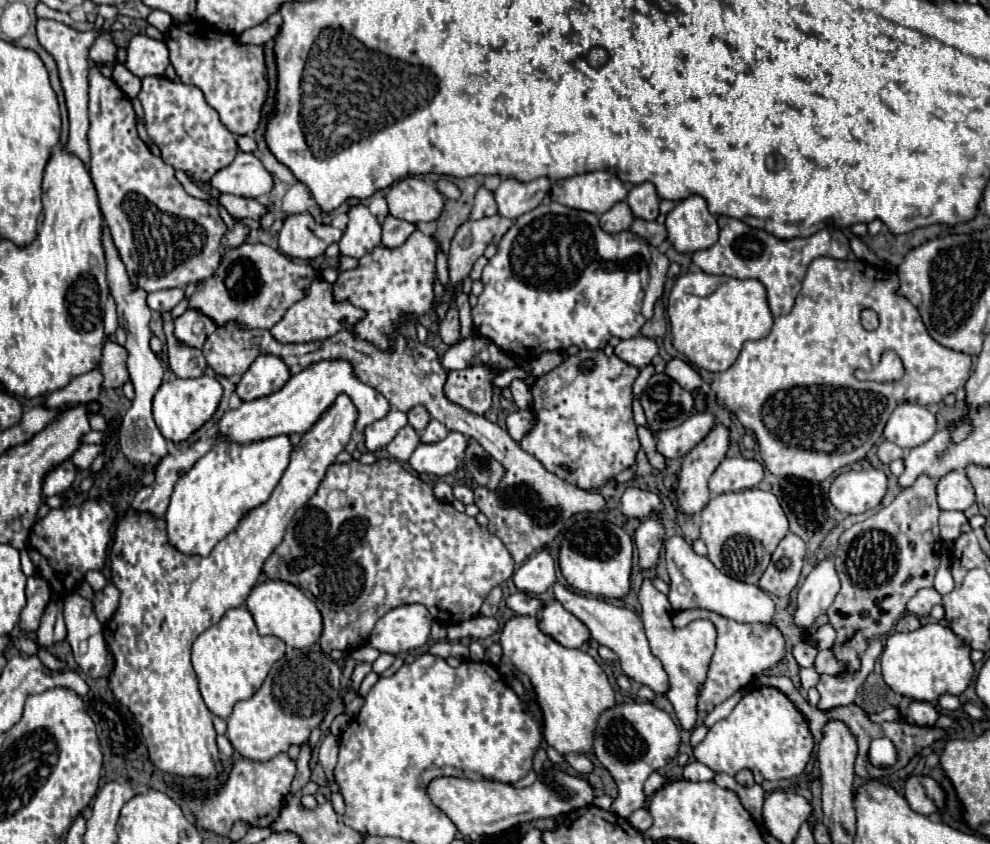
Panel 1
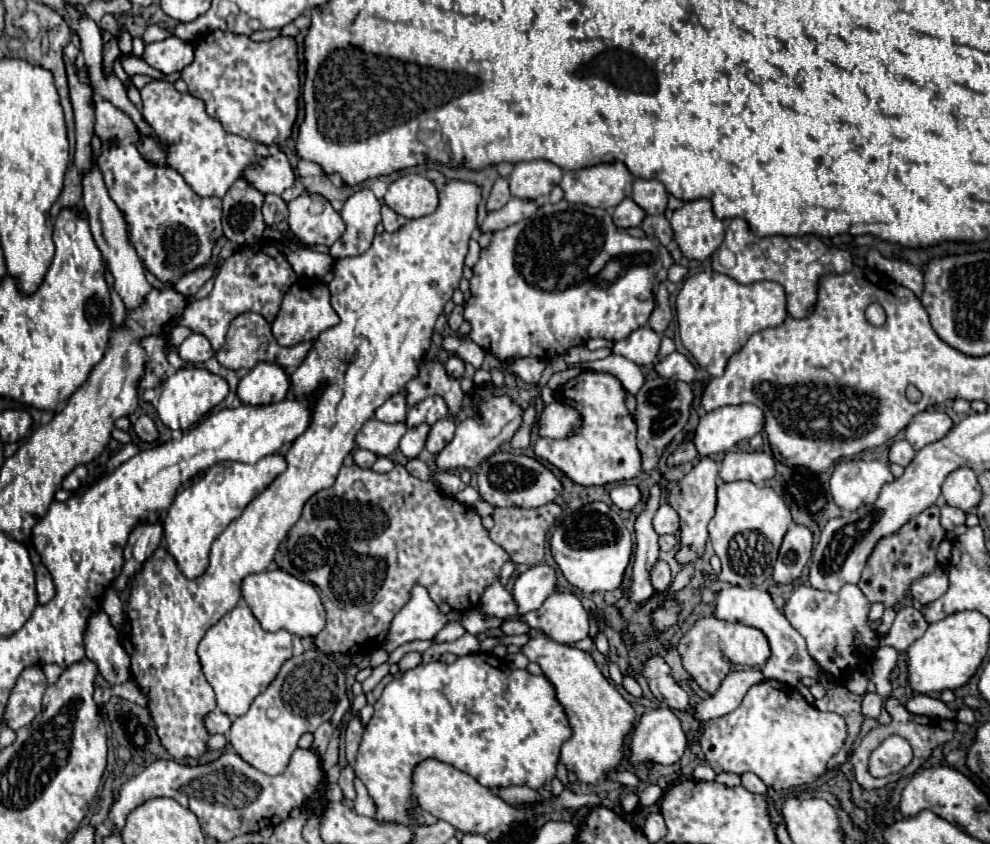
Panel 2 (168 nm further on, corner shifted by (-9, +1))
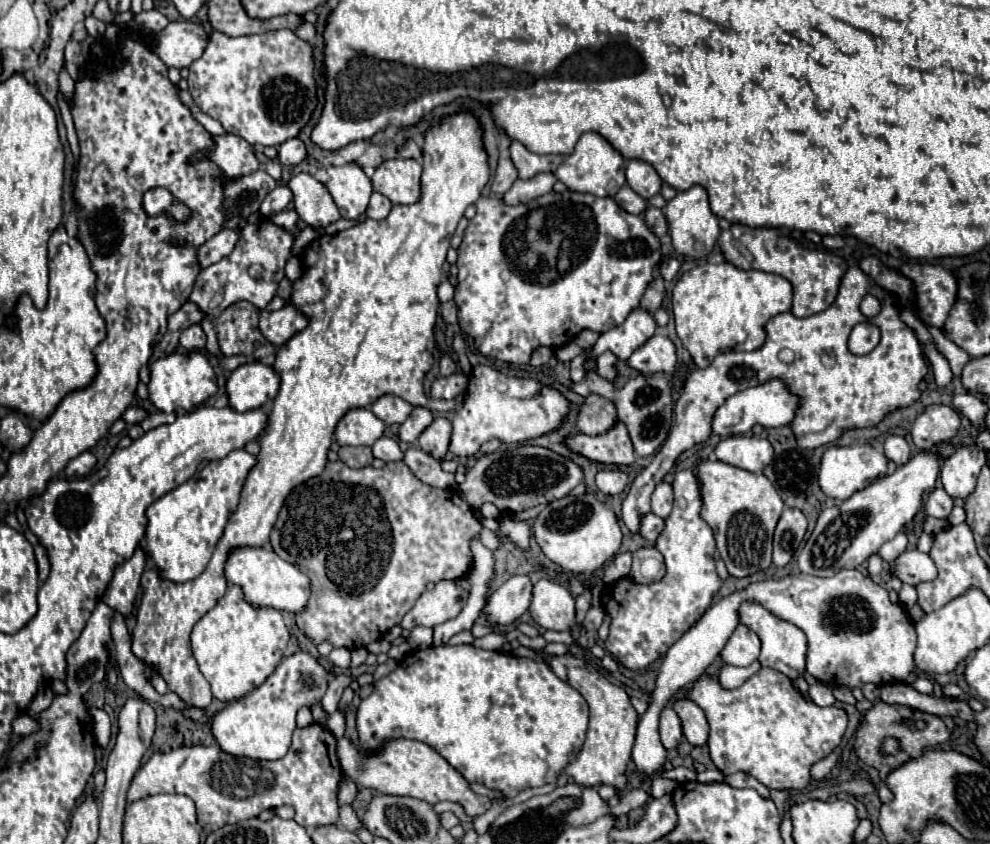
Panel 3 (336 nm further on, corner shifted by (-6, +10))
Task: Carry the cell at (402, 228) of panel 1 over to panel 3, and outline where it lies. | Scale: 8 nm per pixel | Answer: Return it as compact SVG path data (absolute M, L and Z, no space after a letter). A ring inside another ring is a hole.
M373 192L365 214L367 214L369 218L373 218L373 220L383 220L383 218L389 214L391 206L393 206L393 204L387 200L387 196L383 196L383 194L379 194L379 192Z

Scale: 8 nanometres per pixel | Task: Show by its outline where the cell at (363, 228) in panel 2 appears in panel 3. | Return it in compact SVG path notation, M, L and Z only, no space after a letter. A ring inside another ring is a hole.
M357 164L329 166L327 174L329 174L329 182L325 186L333 196L341 216L347 220L359 218L367 210L373 192L371 180Z

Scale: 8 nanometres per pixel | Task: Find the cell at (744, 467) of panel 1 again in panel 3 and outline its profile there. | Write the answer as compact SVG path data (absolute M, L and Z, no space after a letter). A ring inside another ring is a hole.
M729 436L717 444L715 454L721 462L749 472L761 472L773 460L769 440L757 436Z

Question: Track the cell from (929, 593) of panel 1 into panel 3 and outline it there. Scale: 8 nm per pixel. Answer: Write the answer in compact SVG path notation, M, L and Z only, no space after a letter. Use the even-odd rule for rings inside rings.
M905 550L901 552L893 562L891 568L895 576L911 586L917 586L919 582L927 582L935 578L935 564L929 558L929 554L923 554L919 550Z

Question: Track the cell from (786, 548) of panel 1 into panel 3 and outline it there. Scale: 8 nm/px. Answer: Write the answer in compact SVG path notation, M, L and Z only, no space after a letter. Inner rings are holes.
M785 508L773 536L773 564L789 564L793 552L799 548L807 530L807 518L797 508Z

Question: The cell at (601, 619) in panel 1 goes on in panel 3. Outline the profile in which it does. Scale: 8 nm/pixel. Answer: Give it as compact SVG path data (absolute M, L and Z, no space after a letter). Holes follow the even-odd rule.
M691 700L673 702L673 708L681 718L687 742L691 746L705 746L707 738L709 738L709 724L707 724L703 710Z

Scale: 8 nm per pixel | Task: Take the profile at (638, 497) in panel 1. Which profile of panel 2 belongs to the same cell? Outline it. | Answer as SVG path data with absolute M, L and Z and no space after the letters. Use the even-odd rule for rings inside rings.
M634 483L628 485L618 485L610 491L610 499L618 509L624 511L632 511L640 501L642 501L642 493Z

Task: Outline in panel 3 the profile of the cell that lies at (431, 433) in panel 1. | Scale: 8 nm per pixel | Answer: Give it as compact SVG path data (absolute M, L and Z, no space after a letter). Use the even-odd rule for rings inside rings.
M435 418L419 436L419 446L423 452L441 460L449 450L449 438L451 438L451 422L447 418Z

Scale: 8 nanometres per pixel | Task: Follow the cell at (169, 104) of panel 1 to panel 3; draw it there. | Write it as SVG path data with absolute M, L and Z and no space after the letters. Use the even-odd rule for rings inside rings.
M227 134L227 136L217 136L213 140L215 140L215 150L197 152L193 156L193 162L197 162L203 154L209 154L219 164L223 174L231 178L245 176L259 170L259 162L255 160L253 146L247 144L243 138L235 134Z

